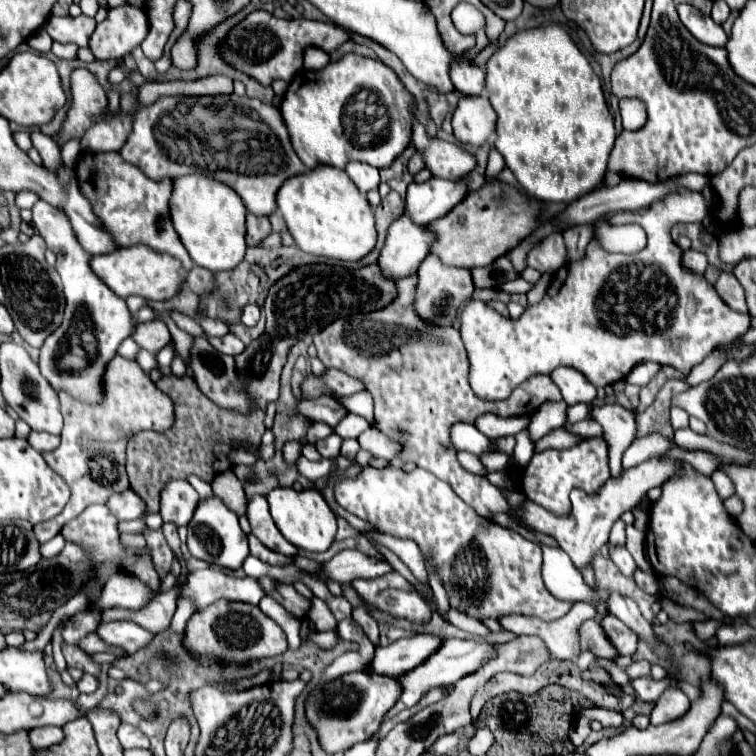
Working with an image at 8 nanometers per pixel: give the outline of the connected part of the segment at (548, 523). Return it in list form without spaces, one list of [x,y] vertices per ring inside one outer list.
[[[670,448],[668,452],[648,458],[646,462],[624,470],[618,478],[608,478],[608,482],[594,494],[586,494],[584,490],[572,490],[570,492],[570,516],[556,516],[550,510],[538,506],[532,500],[526,500],[522,506],[514,508],[510,518],[514,520],[516,526],[524,526],[528,530],[536,530],[540,534],[552,536],[558,546],[572,558],[572,562],[576,564],[578,570],[582,570],[588,562],[592,562],[596,550],[600,550],[602,544],[608,542],[612,524],[626,512],[636,508],[642,498],[646,496],[646,492],[654,486],[662,486],[666,480],[674,478],[680,474],[682,466],[692,466],[698,474],[702,476],[712,476],[716,470],[720,470],[720,466],[732,466],[736,462],[730,462],[728,458],[714,454],[710,450],[682,450],[682,448]]]

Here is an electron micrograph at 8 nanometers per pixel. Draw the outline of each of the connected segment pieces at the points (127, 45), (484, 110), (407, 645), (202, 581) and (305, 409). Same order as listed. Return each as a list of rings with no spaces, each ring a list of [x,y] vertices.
[[[120,6],[120,8],[112,8],[108,12],[108,18],[96,26],[88,42],[88,48],[92,50],[96,60],[118,60],[130,54],[146,38],[146,34],[148,34],[148,22],[142,10],[138,10],[136,6]]]
[[[486,94],[460,98],[452,114],[452,130],[462,144],[482,146],[494,134],[494,126],[496,112]]]
[[[416,634],[412,638],[400,638],[386,648],[378,648],[370,670],[378,674],[406,674],[426,662],[442,646],[442,638],[434,634]]]
[[[196,570],[188,574],[182,596],[190,596],[196,602],[196,608],[202,610],[212,602],[224,598],[228,602],[248,602],[258,604],[264,596],[256,578],[234,578],[216,570]]]
[[[320,396],[320,398],[312,398],[312,400],[300,400],[296,404],[296,412],[304,414],[304,416],[308,416],[312,420],[322,420],[332,428],[348,414],[348,410],[330,396]]]

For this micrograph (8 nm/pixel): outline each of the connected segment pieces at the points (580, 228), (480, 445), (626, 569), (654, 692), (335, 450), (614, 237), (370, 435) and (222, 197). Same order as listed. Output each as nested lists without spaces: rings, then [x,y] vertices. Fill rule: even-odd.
[[[591,224],[577,225],[565,230],[562,235],[564,243],[567,244],[567,262],[570,263],[584,255],[593,237],[593,226]]]
[[[462,422],[452,426],[452,444],[456,446],[456,450],[466,450],[478,456],[486,452],[496,452],[488,436],[484,436],[476,426],[462,424]]]
[[[610,546],[610,560],[620,568],[622,574],[632,576],[632,572],[636,570],[636,564],[630,556],[630,552],[624,546]]]
[[[650,676],[632,680],[632,688],[634,688],[636,696],[644,702],[656,702],[658,696],[662,694],[662,690],[666,690],[666,686],[670,686],[668,680],[654,680]]]
[[[332,434],[332,436],[324,438],[324,440],[317,441],[315,446],[322,458],[332,460],[332,458],[336,458],[340,454],[340,444],[342,444],[342,438],[338,434]]]
[[[596,220],[594,234],[602,248],[614,254],[636,254],[646,246],[646,234],[640,226],[610,226],[606,220]]]
[[[374,427],[365,430],[357,439],[362,449],[389,461],[396,457],[402,449],[401,444],[392,442]]]
[[[188,174],[174,180],[174,194],[170,198],[170,216],[182,244],[192,260],[210,272],[232,270],[242,262],[246,252],[246,206],[242,198],[226,184],[202,176]]]

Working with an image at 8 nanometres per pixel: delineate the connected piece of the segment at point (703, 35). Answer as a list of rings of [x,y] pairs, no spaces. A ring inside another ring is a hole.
[[[678,4],[676,8],[682,24],[692,32],[694,38],[698,38],[702,44],[708,46],[726,46],[728,42],[726,32],[710,16],[704,16],[698,8],[690,4]]]

